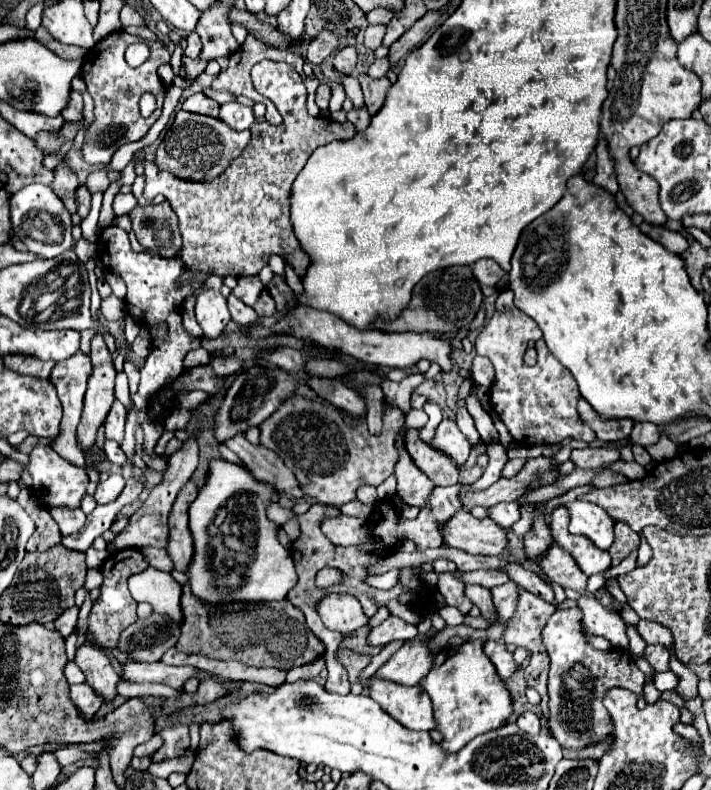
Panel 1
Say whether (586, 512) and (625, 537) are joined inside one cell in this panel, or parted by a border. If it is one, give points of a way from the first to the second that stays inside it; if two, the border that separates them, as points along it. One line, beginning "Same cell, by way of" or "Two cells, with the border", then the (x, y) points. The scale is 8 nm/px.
Two cells, with the border (608, 550), (612, 546), (612, 543), (614, 543), (615, 522)

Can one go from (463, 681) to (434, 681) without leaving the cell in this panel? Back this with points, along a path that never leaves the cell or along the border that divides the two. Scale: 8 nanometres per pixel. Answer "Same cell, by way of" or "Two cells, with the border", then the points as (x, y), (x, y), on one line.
Same cell, by way of (448, 680)

